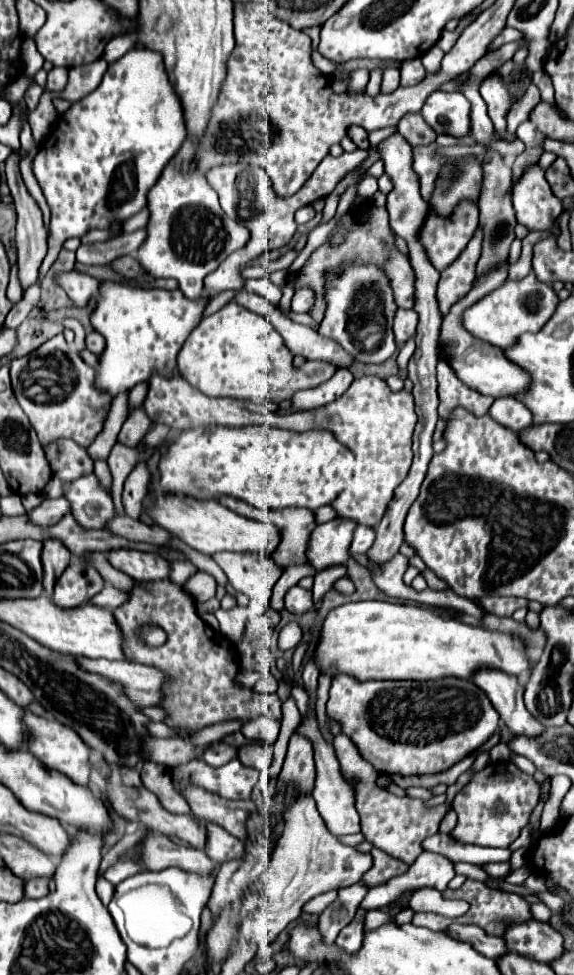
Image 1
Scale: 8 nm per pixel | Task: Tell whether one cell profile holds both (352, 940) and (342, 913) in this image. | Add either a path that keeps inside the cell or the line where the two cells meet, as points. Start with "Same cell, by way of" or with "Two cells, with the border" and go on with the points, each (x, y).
Two cells, with the border (334, 944), (336, 938), (339, 936), (339, 933), (347, 925), (349, 925), (351, 921), (353, 921), (355, 915), (357, 914), (357, 909), (359, 908)

